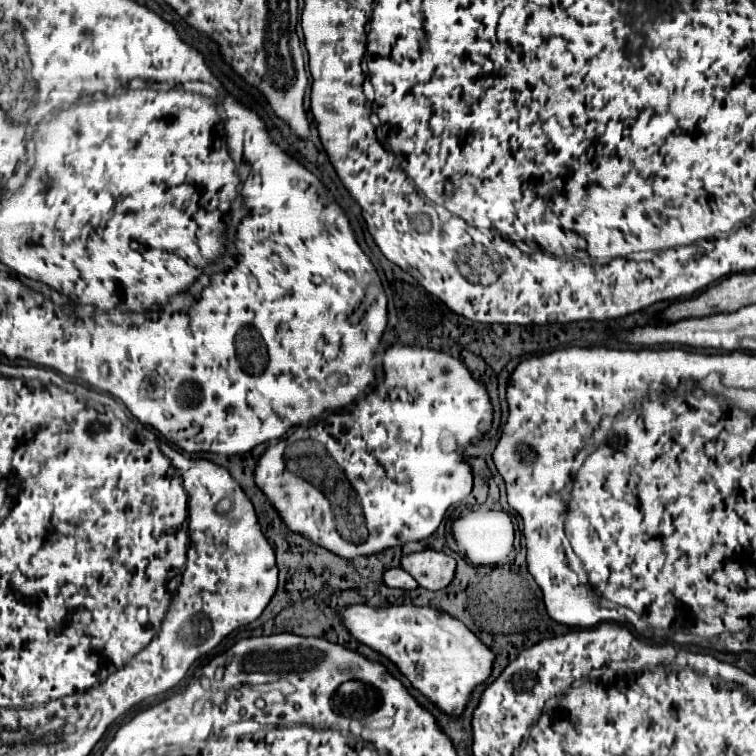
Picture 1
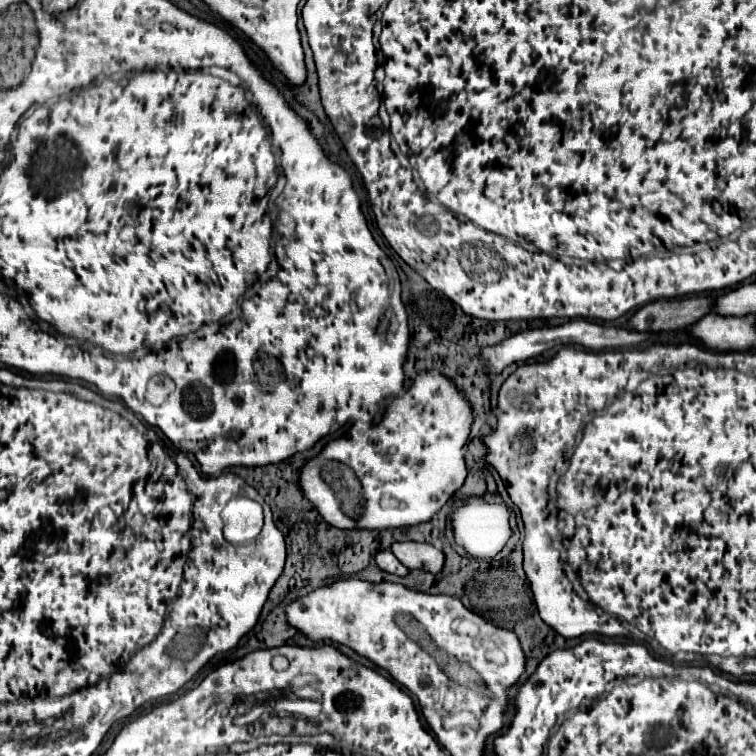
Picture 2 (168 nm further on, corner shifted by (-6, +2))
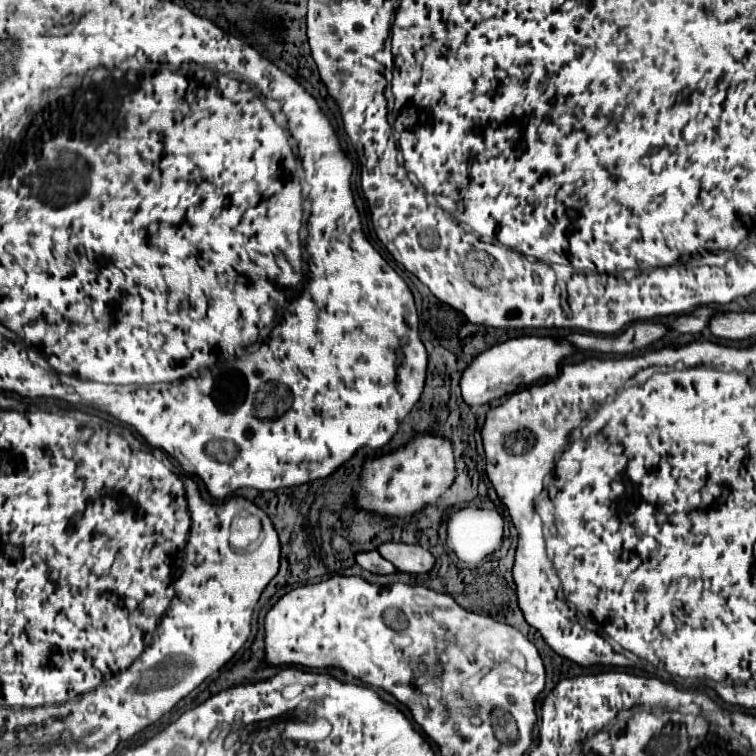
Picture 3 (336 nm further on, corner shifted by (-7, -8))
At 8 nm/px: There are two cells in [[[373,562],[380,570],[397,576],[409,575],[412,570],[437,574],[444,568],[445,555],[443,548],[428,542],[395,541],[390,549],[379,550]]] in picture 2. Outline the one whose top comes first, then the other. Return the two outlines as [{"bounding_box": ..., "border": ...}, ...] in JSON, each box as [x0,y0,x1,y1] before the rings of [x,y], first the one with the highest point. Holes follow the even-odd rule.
[{"bounding_box":[390,541,445,574],"border":[[[399,541],[393,542],[390,552],[397,557],[409,571],[423,570],[432,574],[444,568],[445,555],[443,548],[428,542]]]},{"bounding_box":[374,550,409,576],"border":[[[388,550],[378,551],[374,557],[374,563],[380,568],[390,574],[396,574],[397,576],[409,575],[409,570],[400,562],[400,560],[393,555],[393,552]]]}]

